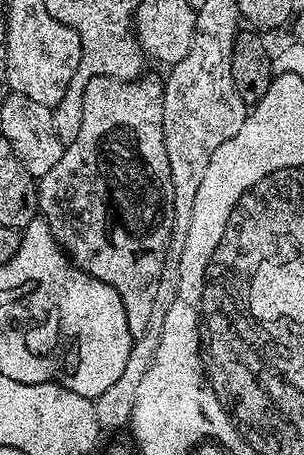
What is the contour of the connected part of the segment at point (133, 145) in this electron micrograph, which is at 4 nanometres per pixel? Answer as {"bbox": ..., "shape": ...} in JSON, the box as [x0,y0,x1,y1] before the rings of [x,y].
{"bbox":[37,73,173,340],"shape":[[[105,73],[97,78],[92,78],[83,92],[83,124],[79,124],[79,136],[69,146],[62,149],[59,156],[59,164],[47,172],[37,183],[37,209],[40,217],[51,228],[55,240],[61,249],[76,262],[77,267],[91,276],[95,280],[103,280],[103,284],[111,284],[115,292],[119,292],[119,300],[123,300],[123,308],[127,312],[127,328],[131,332],[134,340],[141,338],[143,332],[151,321],[152,313],[155,309],[155,298],[159,292],[161,277],[165,271],[167,261],[167,251],[169,239],[173,237],[173,193],[171,192],[171,164],[167,164],[167,144],[163,136],[163,92],[165,83],[159,77],[148,78],[109,78]]]}

